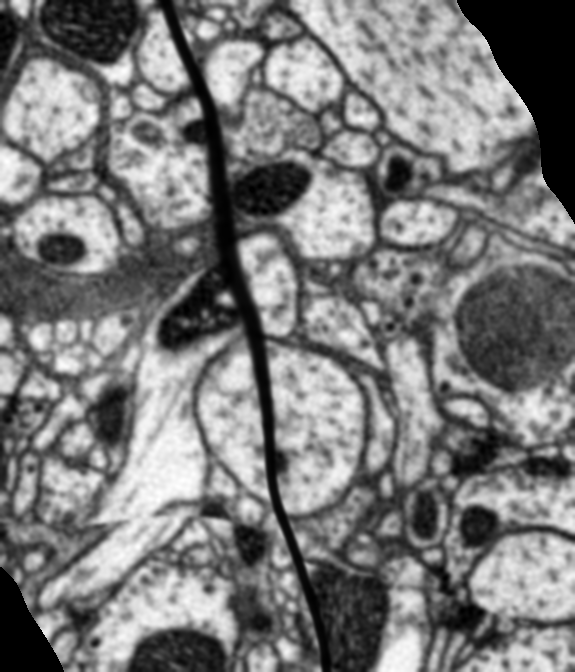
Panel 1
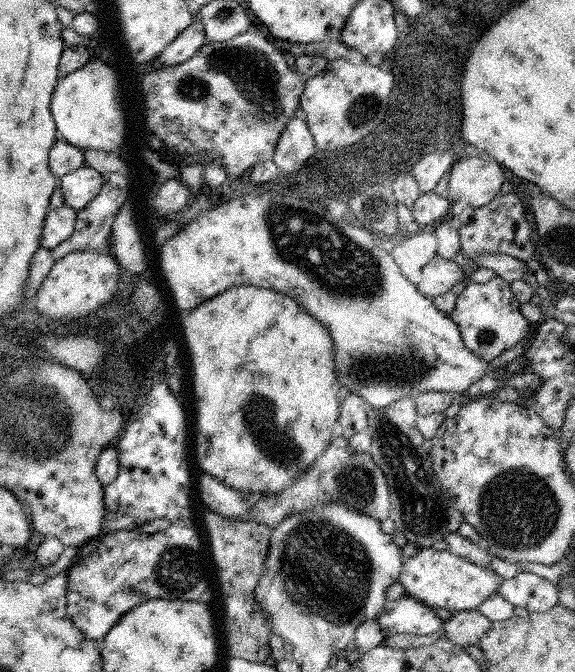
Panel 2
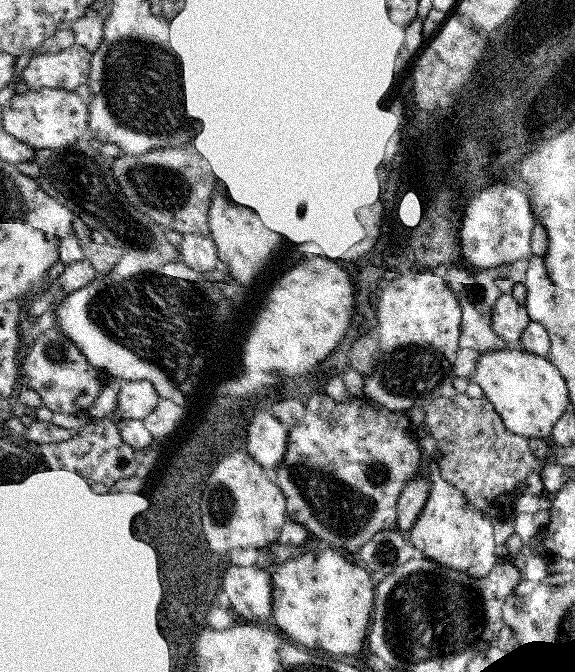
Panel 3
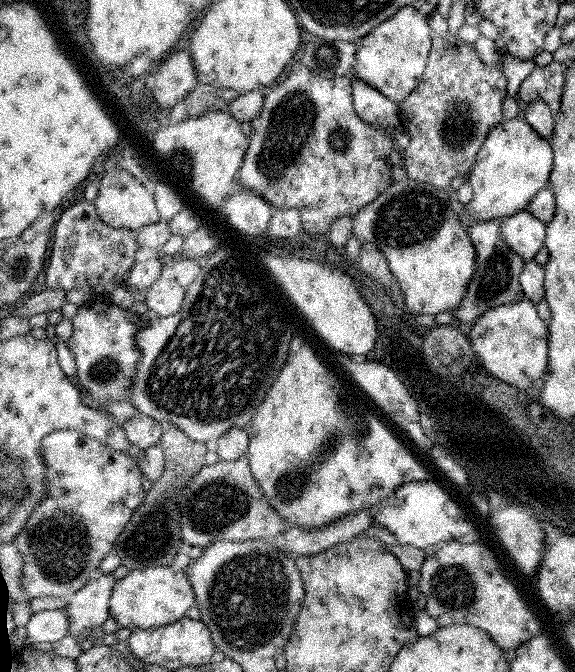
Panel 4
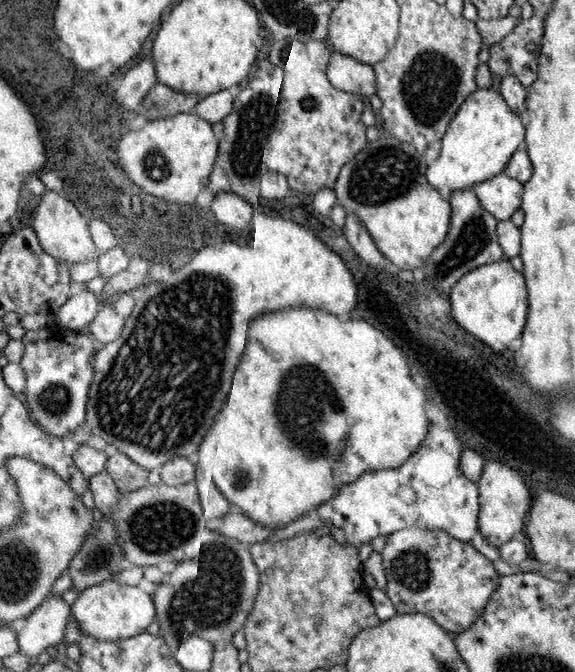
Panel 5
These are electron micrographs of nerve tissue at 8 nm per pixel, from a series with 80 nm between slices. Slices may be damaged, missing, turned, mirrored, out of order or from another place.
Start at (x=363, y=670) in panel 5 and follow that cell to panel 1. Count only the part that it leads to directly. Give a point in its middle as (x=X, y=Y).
(x=537, y=575)

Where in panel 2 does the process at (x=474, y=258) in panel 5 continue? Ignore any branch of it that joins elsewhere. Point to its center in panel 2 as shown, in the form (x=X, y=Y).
(x=91, y=232)

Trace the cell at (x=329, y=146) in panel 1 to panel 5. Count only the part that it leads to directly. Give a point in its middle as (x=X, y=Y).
(x=502, y=197)

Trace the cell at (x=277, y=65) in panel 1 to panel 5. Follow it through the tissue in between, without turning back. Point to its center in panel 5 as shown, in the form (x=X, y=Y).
(x=486, y=134)

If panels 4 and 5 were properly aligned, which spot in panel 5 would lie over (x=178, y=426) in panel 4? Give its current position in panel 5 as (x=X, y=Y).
(x=123, y=448)

